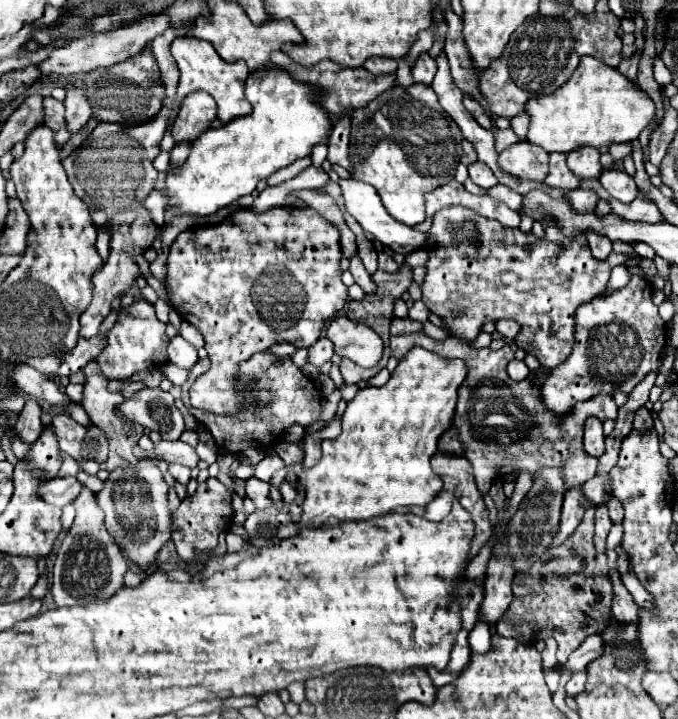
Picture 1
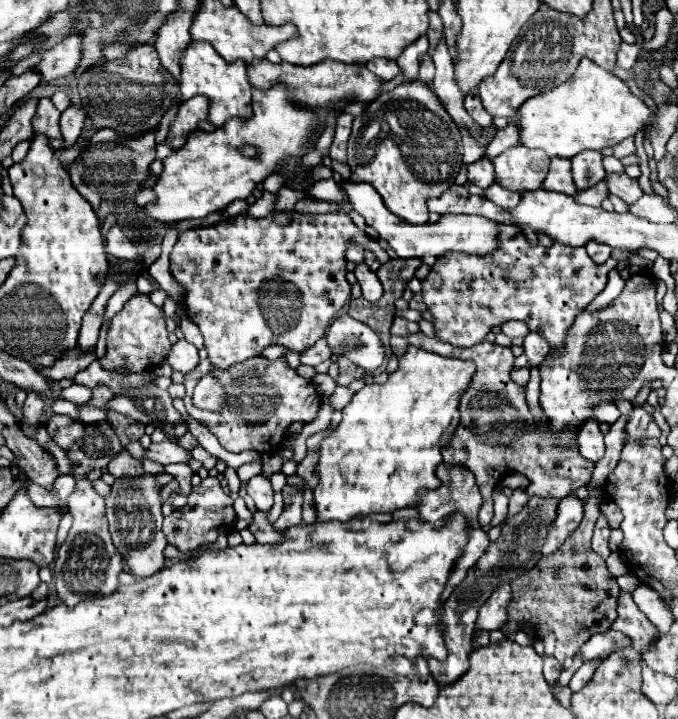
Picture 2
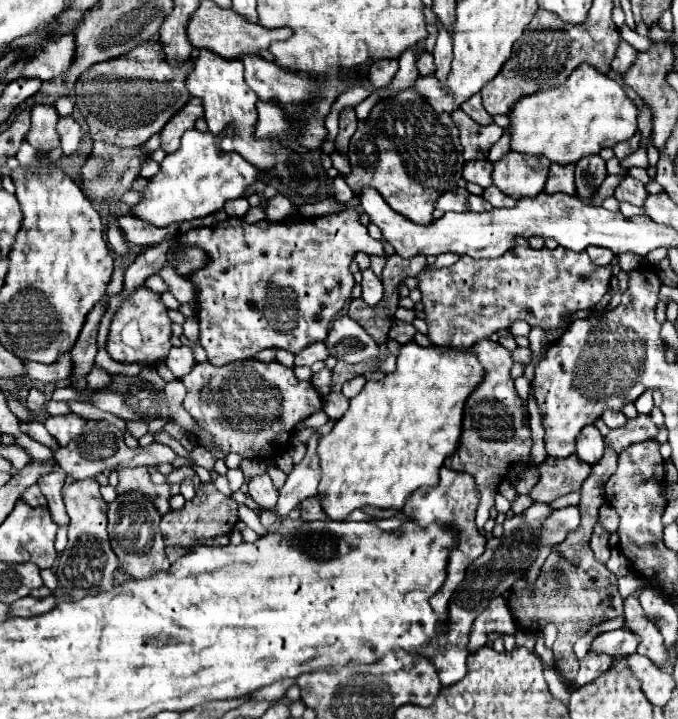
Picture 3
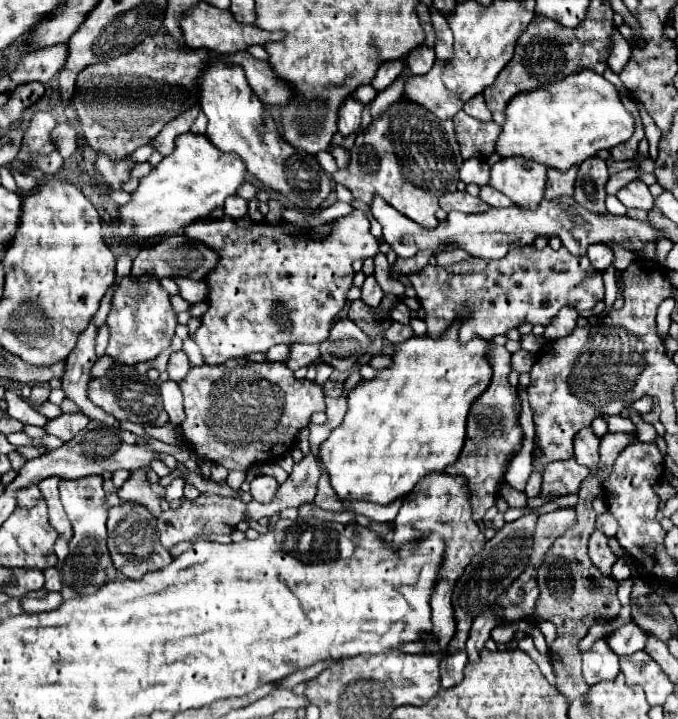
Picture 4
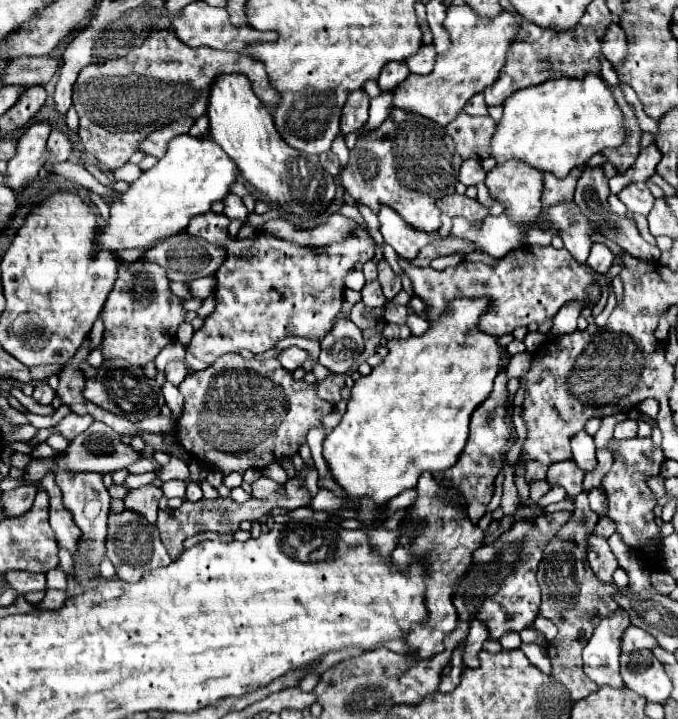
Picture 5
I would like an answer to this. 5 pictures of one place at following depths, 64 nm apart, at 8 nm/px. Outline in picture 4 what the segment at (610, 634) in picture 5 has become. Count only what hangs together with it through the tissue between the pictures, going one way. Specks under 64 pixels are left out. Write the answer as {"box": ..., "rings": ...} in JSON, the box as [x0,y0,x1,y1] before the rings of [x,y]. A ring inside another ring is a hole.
{"box":[582,638,620,684],"rings":[[[604,638],[596,640],[594,646],[588,652],[584,652],[584,658],[582,658],[584,682],[596,684],[600,680],[610,680],[610,678],[616,678],[618,672],[620,672],[618,656],[608,648]]]}

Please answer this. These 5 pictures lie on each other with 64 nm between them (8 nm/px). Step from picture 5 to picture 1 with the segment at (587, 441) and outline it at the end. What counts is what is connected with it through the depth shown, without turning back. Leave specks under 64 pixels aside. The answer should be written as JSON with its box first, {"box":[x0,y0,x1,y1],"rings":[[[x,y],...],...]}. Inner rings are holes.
{"box":[584,416,604,456],"rings":[[[594,416],[586,420],[584,424],[584,450],[590,456],[602,456],[604,454],[604,432],[602,432],[602,420],[596,420]]]}

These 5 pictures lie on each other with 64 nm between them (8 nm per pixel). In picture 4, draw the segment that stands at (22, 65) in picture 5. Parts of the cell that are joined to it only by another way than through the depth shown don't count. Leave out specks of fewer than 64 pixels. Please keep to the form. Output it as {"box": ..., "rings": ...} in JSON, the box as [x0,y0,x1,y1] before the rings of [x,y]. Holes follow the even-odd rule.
{"box":[12,44,68,84],"rings":[[[54,44],[48,48],[38,48],[22,58],[22,62],[12,72],[14,84],[26,84],[26,82],[42,82],[46,84],[52,80],[62,68],[68,58],[68,44]]]}

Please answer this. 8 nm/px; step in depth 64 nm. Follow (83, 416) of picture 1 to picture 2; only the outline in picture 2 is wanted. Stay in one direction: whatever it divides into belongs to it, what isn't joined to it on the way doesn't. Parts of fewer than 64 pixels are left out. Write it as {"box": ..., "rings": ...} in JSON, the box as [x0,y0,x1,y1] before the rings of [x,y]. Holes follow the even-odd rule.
{"box":[54,400,80,420],"rings":[[[54,400],[54,412],[56,414],[66,414],[66,416],[70,416],[70,418],[74,418],[74,420],[80,420],[80,414],[78,414],[78,410],[80,410],[80,406],[78,404],[74,404],[74,402],[68,402],[68,400]]]}

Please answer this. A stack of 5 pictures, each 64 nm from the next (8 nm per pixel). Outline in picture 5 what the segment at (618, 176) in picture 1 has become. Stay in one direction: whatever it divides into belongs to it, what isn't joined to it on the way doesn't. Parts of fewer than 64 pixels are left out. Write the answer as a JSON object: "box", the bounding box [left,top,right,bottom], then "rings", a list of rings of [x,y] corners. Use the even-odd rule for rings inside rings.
{"box":[618,182,654,216],"rings":[[[634,182],[634,184],[628,184],[628,188],[624,188],[618,198],[626,204],[626,208],[630,212],[636,212],[636,214],[644,214],[648,216],[648,212],[652,210],[652,204],[654,204],[654,196],[650,194],[646,182]]]}

